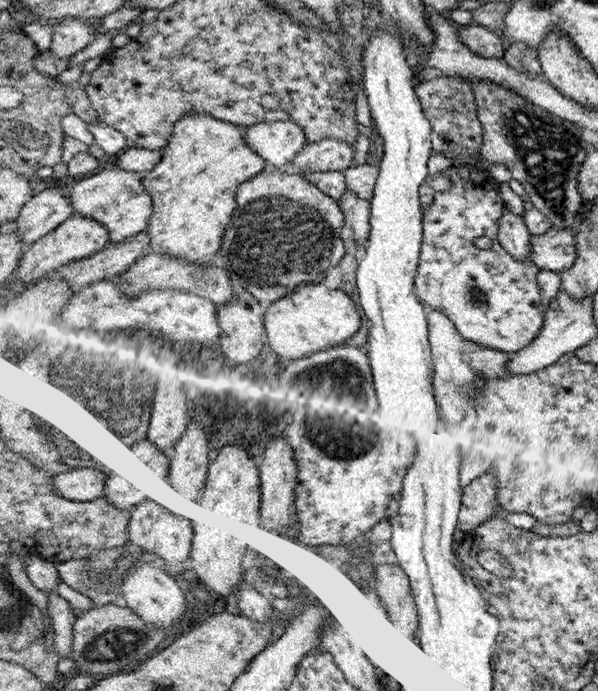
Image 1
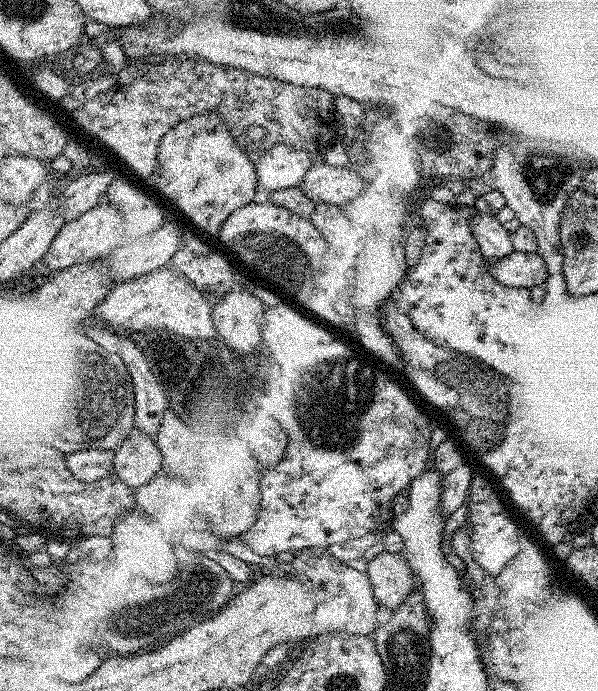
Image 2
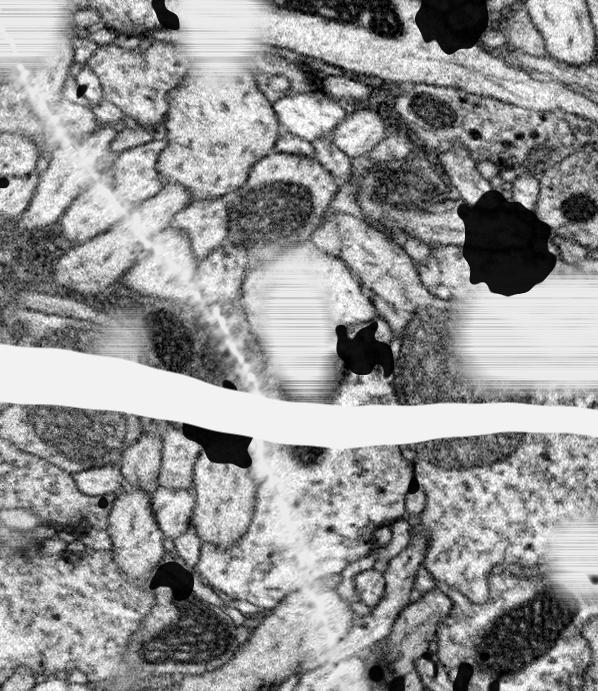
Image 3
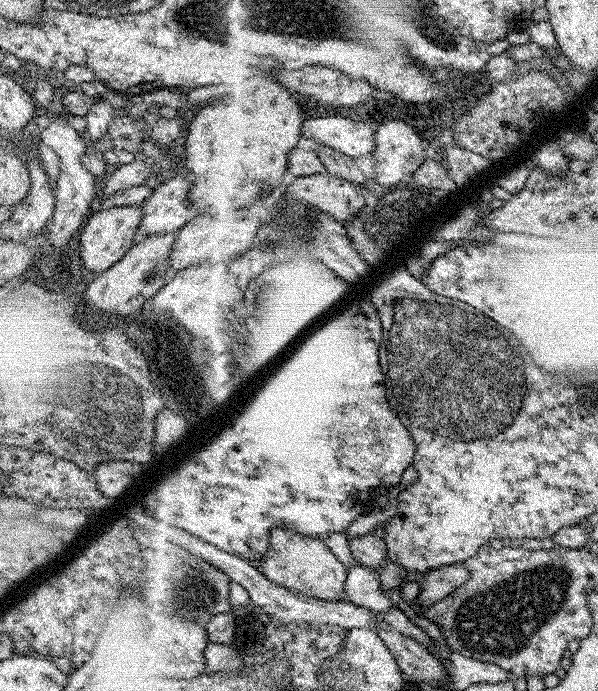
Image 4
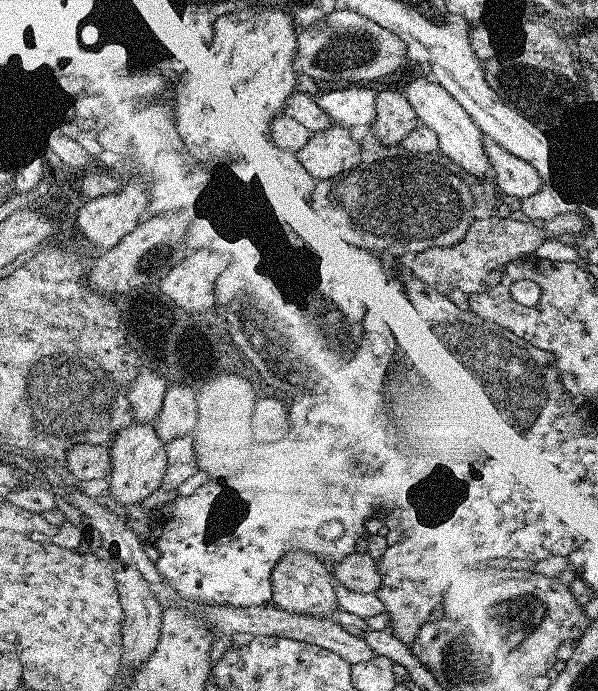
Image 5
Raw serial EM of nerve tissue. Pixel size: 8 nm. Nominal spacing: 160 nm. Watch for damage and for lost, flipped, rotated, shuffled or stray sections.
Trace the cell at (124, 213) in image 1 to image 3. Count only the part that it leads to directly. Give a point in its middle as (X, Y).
(139, 180)

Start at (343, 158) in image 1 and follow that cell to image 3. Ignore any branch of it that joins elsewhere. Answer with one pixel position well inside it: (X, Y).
(360, 132)

